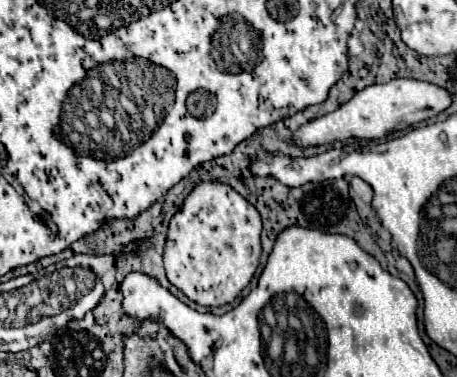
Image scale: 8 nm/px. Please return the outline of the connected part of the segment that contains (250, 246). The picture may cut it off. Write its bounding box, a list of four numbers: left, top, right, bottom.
[164,181,262,305]

